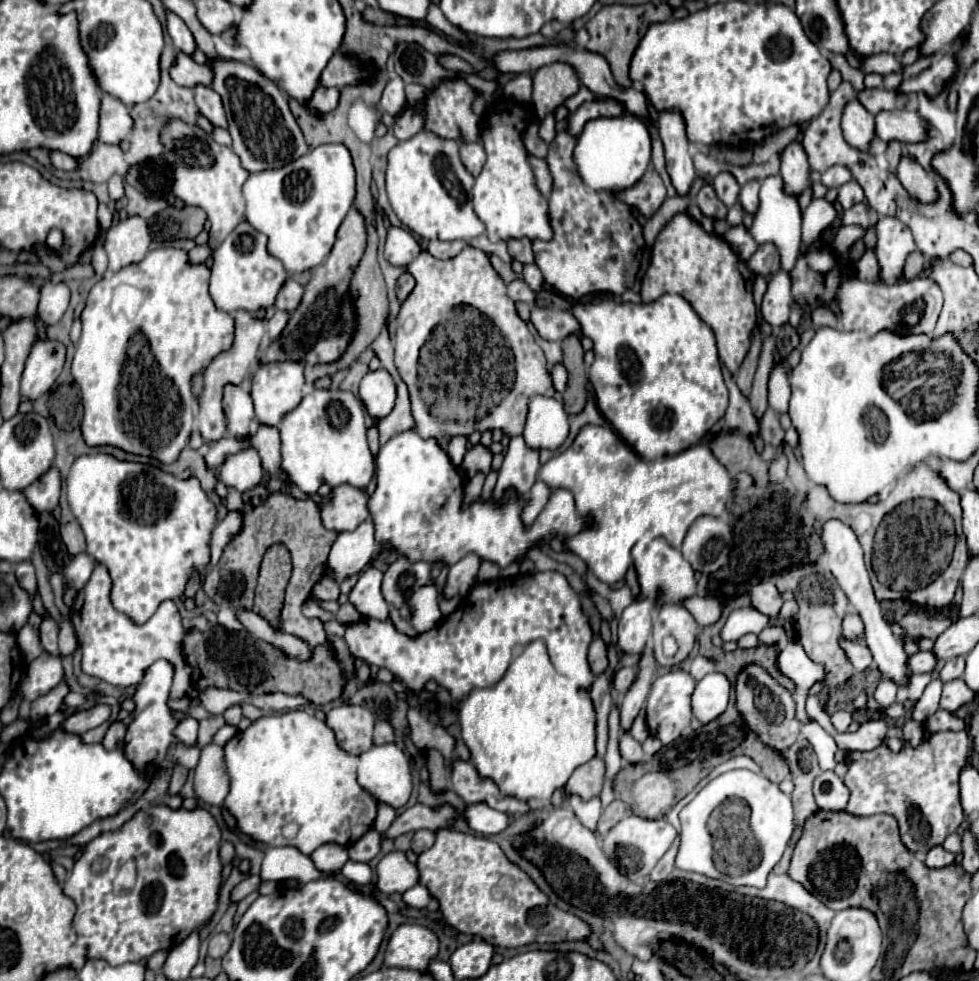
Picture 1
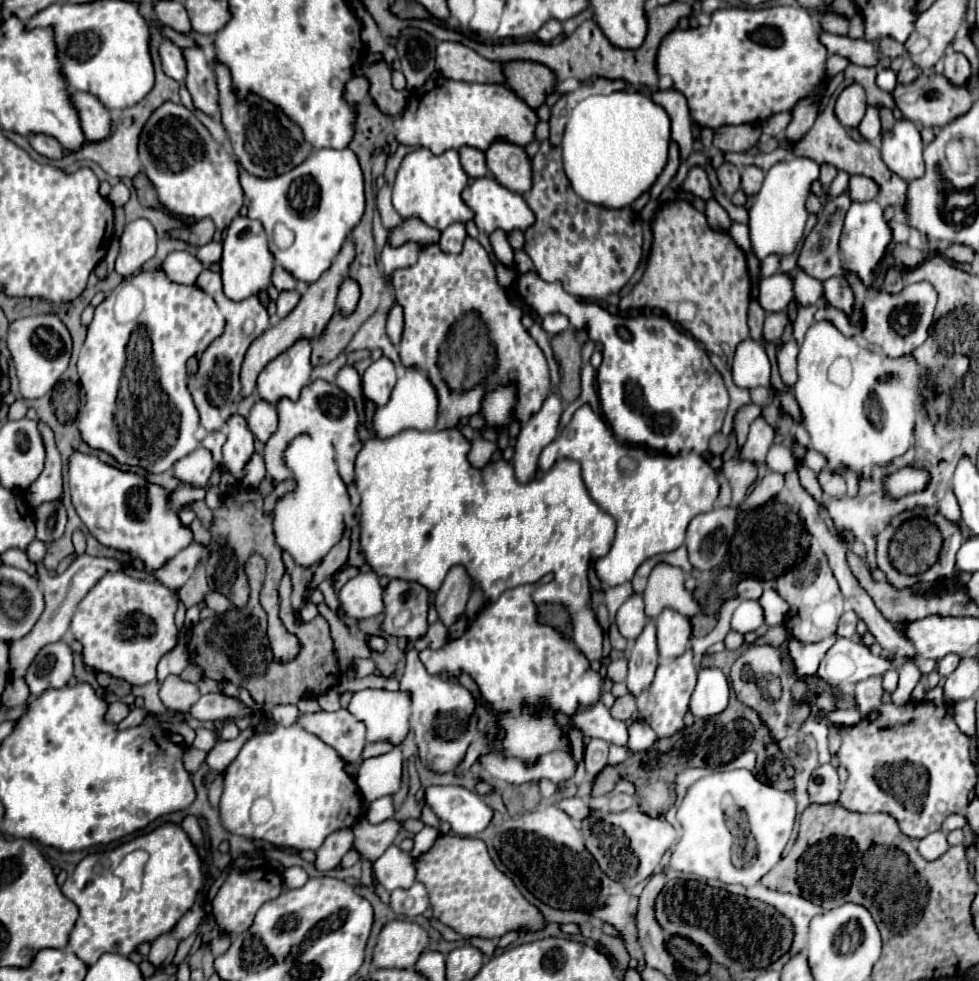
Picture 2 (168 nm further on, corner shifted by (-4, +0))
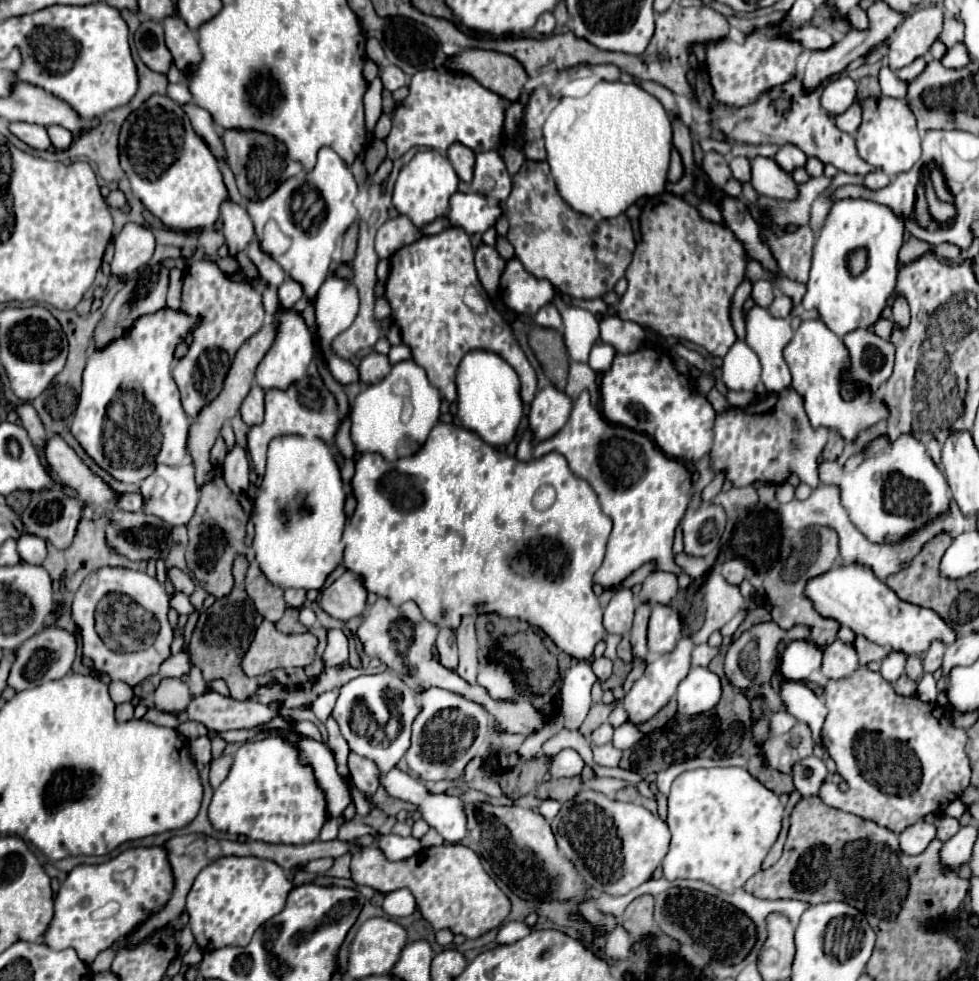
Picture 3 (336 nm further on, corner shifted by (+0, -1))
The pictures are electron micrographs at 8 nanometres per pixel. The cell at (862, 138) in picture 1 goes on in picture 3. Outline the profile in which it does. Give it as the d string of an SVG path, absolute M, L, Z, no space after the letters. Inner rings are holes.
M839 77L823 87L821 105L829 115L841 115L855 103L857 99L857 83L851 77Z

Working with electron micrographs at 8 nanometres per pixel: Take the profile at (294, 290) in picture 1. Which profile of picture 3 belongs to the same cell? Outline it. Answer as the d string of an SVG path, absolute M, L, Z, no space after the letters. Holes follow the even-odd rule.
M253 241L253 243L249 245L247 255L249 255L251 261L257 265L259 275L261 275L261 279L263 279L267 285L271 285L271 287L279 287L279 285L285 281L285 273L283 273L283 269L281 269L281 267L279 267L267 253L263 253L263 251L259 249L259 243L257 243L257 241Z

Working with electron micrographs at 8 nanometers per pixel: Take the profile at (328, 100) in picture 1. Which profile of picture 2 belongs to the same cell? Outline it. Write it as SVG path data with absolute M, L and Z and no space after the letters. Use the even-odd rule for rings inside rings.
M355 76L351 82L347 82L347 102L361 104L369 98L369 80L365 76Z

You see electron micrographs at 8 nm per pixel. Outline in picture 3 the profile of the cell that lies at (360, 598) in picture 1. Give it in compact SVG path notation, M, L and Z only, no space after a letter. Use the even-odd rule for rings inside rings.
M345 571L333 585L323 589L321 609L341 621L363 615L367 609L367 589L363 587L363 579Z

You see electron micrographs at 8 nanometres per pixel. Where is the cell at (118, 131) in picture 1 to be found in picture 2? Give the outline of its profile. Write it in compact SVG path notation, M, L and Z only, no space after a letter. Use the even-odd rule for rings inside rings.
M77 90L69 92L69 100L79 112L79 122L85 138L89 142L97 142L99 138L107 138L111 132L111 116L109 110L91 94L83 94Z

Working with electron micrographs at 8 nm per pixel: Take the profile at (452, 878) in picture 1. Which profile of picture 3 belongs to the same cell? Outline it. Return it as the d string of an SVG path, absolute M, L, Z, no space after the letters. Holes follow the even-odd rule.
M461 843L427 847L397 863L387 861L379 847L361 847L353 853L351 873L355 883L373 887L381 893L407 887L415 895L423 919L427 919L435 931L449 929L455 935L477 939L487 931L497 929L511 913L509 897L485 873L479 855Z

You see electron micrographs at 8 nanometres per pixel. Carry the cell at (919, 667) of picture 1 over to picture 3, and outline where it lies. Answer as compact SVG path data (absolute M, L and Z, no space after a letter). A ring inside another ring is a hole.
M837 639L835 643L823 649L823 659L825 659L825 665L821 671L827 679L833 679L833 681L845 679L847 675L853 675L859 669L859 657L855 647L843 643L841 639Z

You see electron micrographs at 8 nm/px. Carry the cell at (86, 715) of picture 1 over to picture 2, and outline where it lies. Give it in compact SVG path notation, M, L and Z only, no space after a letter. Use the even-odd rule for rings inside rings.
M113 702L113 704L109 704L109 710L107 710L107 720L111 722L111 724L119 724L125 716L129 714L129 706L127 704L123 704L123 702Z

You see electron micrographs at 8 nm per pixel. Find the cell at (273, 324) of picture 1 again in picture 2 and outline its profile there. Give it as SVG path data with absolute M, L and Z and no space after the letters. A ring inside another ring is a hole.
M287 290L287 292L279 292L279 298L277 298L277 316L279 318L285 318L299 302L299 292L297 290Z

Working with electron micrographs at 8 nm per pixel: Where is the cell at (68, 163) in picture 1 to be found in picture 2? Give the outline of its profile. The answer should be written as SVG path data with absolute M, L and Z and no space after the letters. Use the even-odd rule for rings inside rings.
M29 134L27 140L29 140L29 144L39 154L43 154L47 158L61 158L63 156L63 148L61 148L61 144L53 136L47 136L47 134Z

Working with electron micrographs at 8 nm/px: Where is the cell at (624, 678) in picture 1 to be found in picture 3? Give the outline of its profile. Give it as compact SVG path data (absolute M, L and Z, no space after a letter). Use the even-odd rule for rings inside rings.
M607 657L595 659L595 661L593 661L593 671L595 671L595 675L599 677L599 681L607 681L607 679L611 677L611 673L613 673L613 663L611 663L611 659L607 659Z

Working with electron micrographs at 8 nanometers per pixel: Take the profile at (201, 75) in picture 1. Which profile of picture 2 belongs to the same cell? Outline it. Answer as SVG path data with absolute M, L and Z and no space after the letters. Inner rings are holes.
M163 40L161 46L159 46L159 56L161 56L161 66L163 66L163 72L167 76L171 76L173 80L181 82L185 80L185 58L181 54L181 48L177 48L171 40Z

